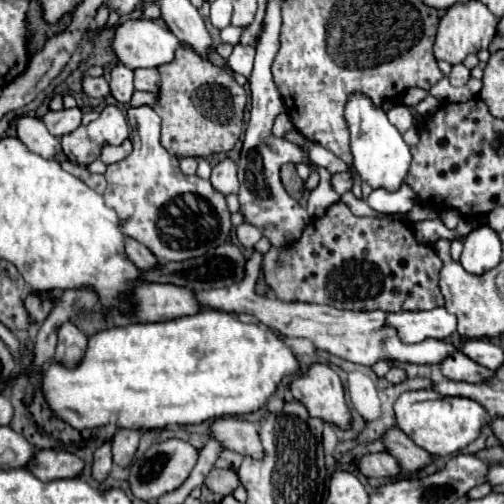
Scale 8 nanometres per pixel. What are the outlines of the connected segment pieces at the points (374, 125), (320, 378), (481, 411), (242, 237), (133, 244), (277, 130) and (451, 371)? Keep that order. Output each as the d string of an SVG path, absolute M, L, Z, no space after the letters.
M356 93L348 99L346 105L346 121L350 127L350 149L354 155L354 169L372 189L384 187L386 191L398 191L406 181L406 173L410 169L410 147L404 143L398 129L388 121L386 113L374 103Z
M312 365L306 375L292 381L290 391L294 399L308 409L310 417L318 417L340 429L352 427L352 415L344 399L342 381L330 365Z
M434 389L410 391L400 395L394 405L394 411L398 427L410 439L414 439L416 445L440 457L462 451L482 433L482 427L488 423L488 413L478 401L468 397L442 397Z
M242 223L236 227L236 235L244 247L254 247L262 237L262 229L258 229L256 225L250 225L250 223Z
M130 237L126 239L126 255L128 255L140 269L154 269L154 265L158 265L154 253L152 253L146 245L142 245L142 243L138 243L136 239L130 239Z
M282 113L282 115L278 115L276 117L276 123L274 123L274 129L272 129L272 133L276 135L276 137L284 137L288 131L292 131L294 127L292 127L292 121L288 119L288 115L286 113Z
M454 353L450 355L442 365L442 373L454 381L466 381L466 383L484 383L488 379L494 379L496 373L474 363L470 357L464 353Z

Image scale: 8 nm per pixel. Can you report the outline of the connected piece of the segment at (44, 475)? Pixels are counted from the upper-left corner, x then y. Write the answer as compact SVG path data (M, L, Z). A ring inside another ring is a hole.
M42 449L26 467L32 471L40 481L54 481L54 479L70 479L78 477L84 469L84 461L78 455L56 451L56 449Z

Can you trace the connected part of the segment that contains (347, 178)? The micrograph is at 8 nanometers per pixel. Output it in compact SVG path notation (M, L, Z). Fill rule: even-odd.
M336 173L334 177L332 177L332 185L334 185L334 189L336 189L336 193L346 193L346 191L350 191L352 189L352 185L354 185L354 181L352 181L352 173Z

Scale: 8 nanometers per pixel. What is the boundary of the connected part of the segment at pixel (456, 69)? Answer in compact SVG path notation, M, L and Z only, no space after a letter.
M454 65L452 67L452 73L450 73L450 83L460 87L460 85L466 85L470 79L470 69L466 69L464 65Z

